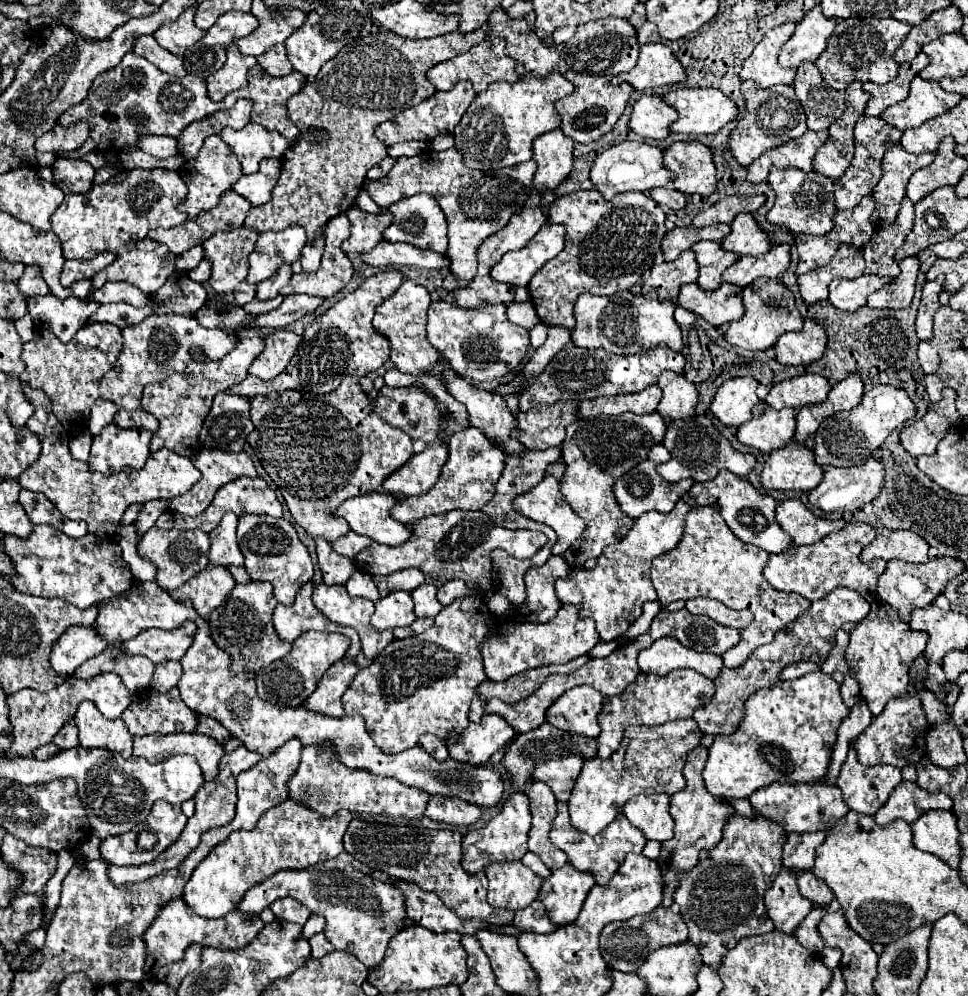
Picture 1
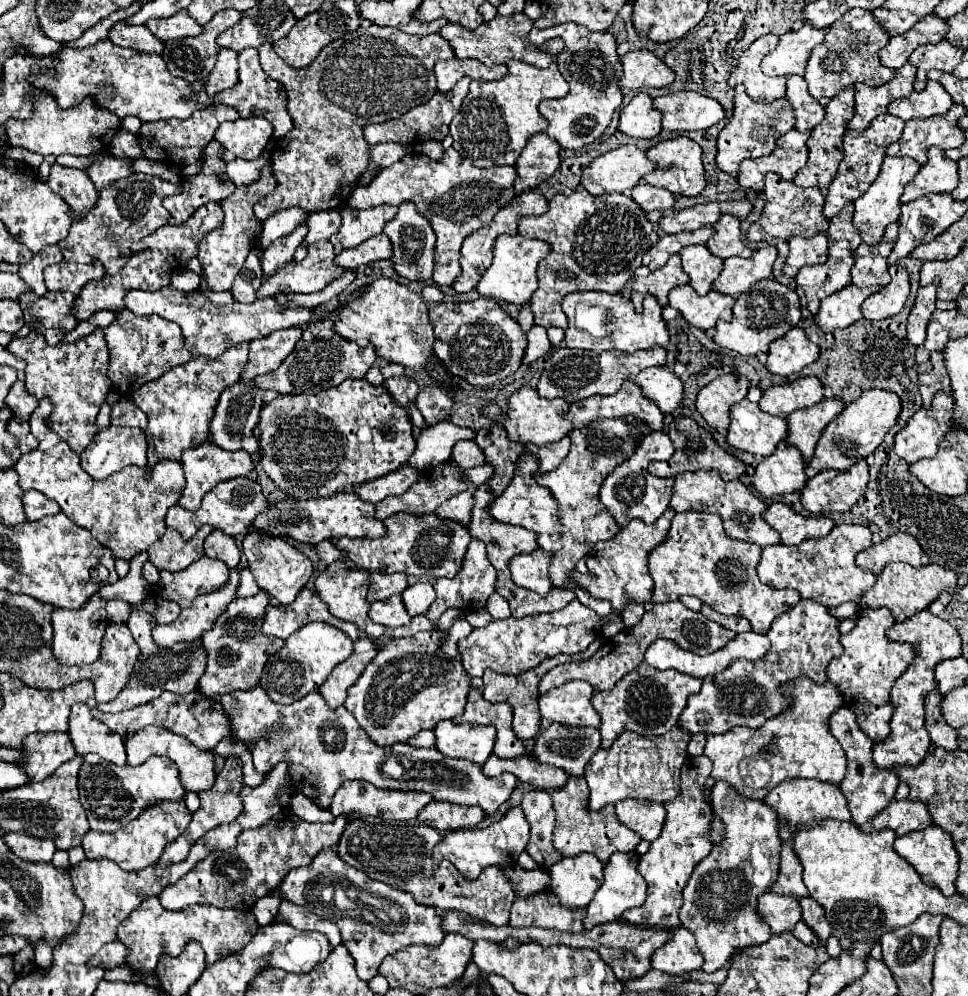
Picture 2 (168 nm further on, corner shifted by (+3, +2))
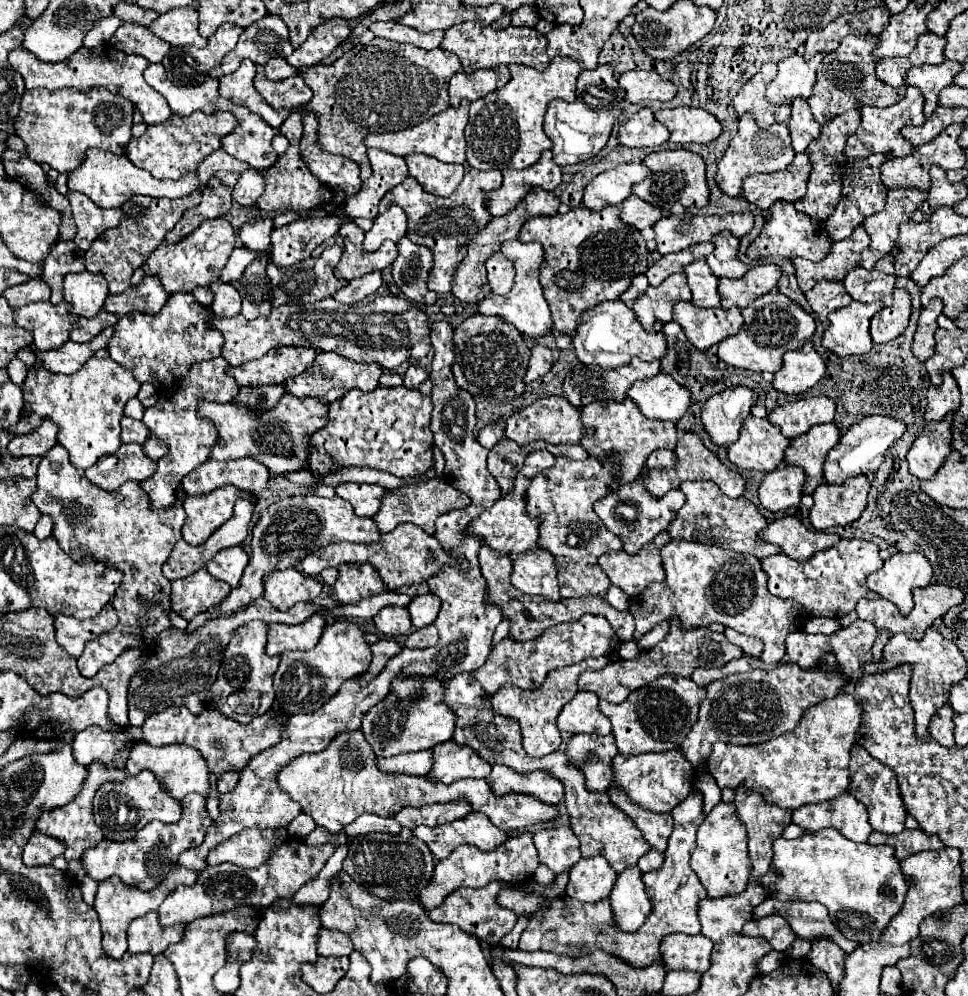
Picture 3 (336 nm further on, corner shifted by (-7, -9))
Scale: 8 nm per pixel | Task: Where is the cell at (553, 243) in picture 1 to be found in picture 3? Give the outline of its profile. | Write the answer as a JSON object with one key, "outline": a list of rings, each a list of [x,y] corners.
{"outline":[[[507,240],[505,244],[501,244],[501,252],[507,256],[507,260],[513,262],[515,270],[517,270],[517,282],[513,286],[513,290],[505,296],[495,296],[489,294],[483,298],[483,302],[479,302],[479,314],[485,316],[499,316],[505,322],[513,324],[523,336],[529,338],[543,338],[551,332],[553,328],[553,320],[551,320],[551,312],[549,312],[549,304],[543,296],[541,284],[539,284],[539,264],[543,260],[543,248],[537,242],[519,242],[519,240]]]}

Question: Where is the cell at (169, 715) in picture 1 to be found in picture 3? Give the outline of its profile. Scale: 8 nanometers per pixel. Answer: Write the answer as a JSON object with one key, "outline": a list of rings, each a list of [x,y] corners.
{"outline":[[[169,706],[167,710],[149,716],[149,720],[145,720],[141,730],[143,730],[145,742],[151,746],[187,744],[199,750],[203,760],[207,762],[209,772],[219,778],[221,774],[229,770],[241,772],[245,764],[249,764],[249,760],[257,756],[257,752],[263,752],[265,748],[271,748],[273,744],[281,742],[287,718],[289,718],[287,712],[271,708],[263,716],[257,716],[255,720],[251,720],[249,724],[239,724],[217,710],[205,710],[203,714],[195,716],[185,706]]]}

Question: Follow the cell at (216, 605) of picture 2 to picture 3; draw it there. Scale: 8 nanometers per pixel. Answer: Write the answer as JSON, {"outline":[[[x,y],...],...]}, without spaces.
{"outline":[[[305,494],[305,496],[291,496],[285,500],[279,500],[271,504],[267,510],[259,514],[259,520],[253,528],[253,554],[249,556],[249,564],[241,576],[239,588],[233,588],[231,594],[213,610],[197,614],[191,622],[187,632],[195,632],[201,624],[205,624],[211,618],[225,618],[237,612],[237,608],[247,606],[255,598],[259,598],[261,592],[261,580],[265,574],[273,570],[285,570],[289,566],[297,566],[299,560],[303,560],[307,554],[311,554],[315,548],[333,544],[333,542],[377,542],[379,540],[377,524],[373,524],[371,518],[359,518],[353,512],[353,506],[345,502],[343,498],[321,498],[317,494]]]}

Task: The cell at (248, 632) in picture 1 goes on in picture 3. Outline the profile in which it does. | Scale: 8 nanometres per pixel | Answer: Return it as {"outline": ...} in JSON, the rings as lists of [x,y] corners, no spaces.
{"outline":[[[253,620],[233,634],[233,640],[223,654],[219,676],[209,690],[209,704],[205,704],[207,708],[217,708],[239,724],[249,724],[255,716],[265,714],[273,706],[273,674],[279,666],[279,656],[267,656],[265,644],[267,624],[261,620]]]}

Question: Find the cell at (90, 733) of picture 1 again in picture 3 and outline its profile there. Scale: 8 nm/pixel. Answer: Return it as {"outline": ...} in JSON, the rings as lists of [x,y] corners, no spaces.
{"outline":[[[89,726],[75,736],[73,758],[83,766],[103,762],[115,768],[125,768],[131,748],[133,744],[127,740],[125,732],[111,734],[99,726]]]}

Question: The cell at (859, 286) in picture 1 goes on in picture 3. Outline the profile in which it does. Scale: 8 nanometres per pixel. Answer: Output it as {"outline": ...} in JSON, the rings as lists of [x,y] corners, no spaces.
{"outline":[[[851,302],[841,310],[829,314],[831,326],[825,330],[823,346],[839,358],[861,356],[873,346],[869,334],[869,320],[883,308],[883,304]]]}

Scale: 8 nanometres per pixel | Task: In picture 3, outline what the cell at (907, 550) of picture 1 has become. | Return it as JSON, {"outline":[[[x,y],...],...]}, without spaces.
{"outline":[[[897,552],[897,554],[893,554],[883,564],[883,568],[879,572],[873,572],[867,578],[867,586],[869,586],[869,590],[877,592],[881,598],[897,604],[899,612],[907,616],[913,610],[913,596],[911,596],[911,592],[915,588],[929,586],[931,580],[933,580],[933,572],[931,572],[931,564],[925,560],[925,556],[921,556],[917,552],[913,552],[913,554],[901,554],[901,552]]]}

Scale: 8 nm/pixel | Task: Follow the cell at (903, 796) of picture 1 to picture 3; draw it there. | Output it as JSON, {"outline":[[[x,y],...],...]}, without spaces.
{"outline":[[[903,830],[897,836],[885,836],[881,832],[873,832],[867,842],[869,844],[887,844],[887,846],[893,846],[897,860],[903,860],[905,856],[911,856],[915,852],[943,848],[943,844],[941,844],[941,840],[937,836],[925,834],[923,830]]]}

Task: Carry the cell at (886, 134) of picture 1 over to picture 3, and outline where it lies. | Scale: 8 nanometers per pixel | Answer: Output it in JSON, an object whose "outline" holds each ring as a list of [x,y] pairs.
{"outline":[[[873,154],[869,158],[863,158],[863,160],[847,160],[847,170],[845,170],[845,180],[843,180],[843,192],[841,192],[841,200],[833,212],[833,216],[825,222],[825,230],[827,230],[827,236],[833,240],[833,242],[839,242],[839,240],[845,240],[857,226],[863,224],[863,220],[871,214],[877,214],[885,208],[885,198],[887,198],[887,188],[885,184],[881,182],[879,178],[879,168],[881,168],[881,162],[885,160],[887,156],[883,154]]]}

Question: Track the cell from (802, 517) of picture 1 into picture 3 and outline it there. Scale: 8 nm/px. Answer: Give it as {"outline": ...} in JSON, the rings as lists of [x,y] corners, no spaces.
{"outline":[[[785,516],[773,520],[759,536],[771,544],[777,544],[793,560],[809,560],[813,554],[831,548],[839,542],[839,536],[833,532],[819,532],[801,524],[795,516]]]}

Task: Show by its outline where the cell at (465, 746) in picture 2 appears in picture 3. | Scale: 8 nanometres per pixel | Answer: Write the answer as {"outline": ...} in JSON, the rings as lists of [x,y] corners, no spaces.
{"outline":[[[453,740],[433,748],[433,768],[429,778],[451,784],[461,778],[487,778],[491,766],[481,760],[471,748],[459,746]]]}

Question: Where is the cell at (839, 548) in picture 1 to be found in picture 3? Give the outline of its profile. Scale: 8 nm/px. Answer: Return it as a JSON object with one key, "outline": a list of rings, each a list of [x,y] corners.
{"outline":[[[839,540],[833,548],[817,552],[805,562],[797,562],[785,554],[773,554],[763,558],[761,566],[769,576],[769,592],[779,598],[791,598],[799,602],[809,616],[841,618],[855,610],[861,598],[879,598],[879,594],[871,592],[865,584],[867,576],[883,566],[879,548],[873,542]]]}

